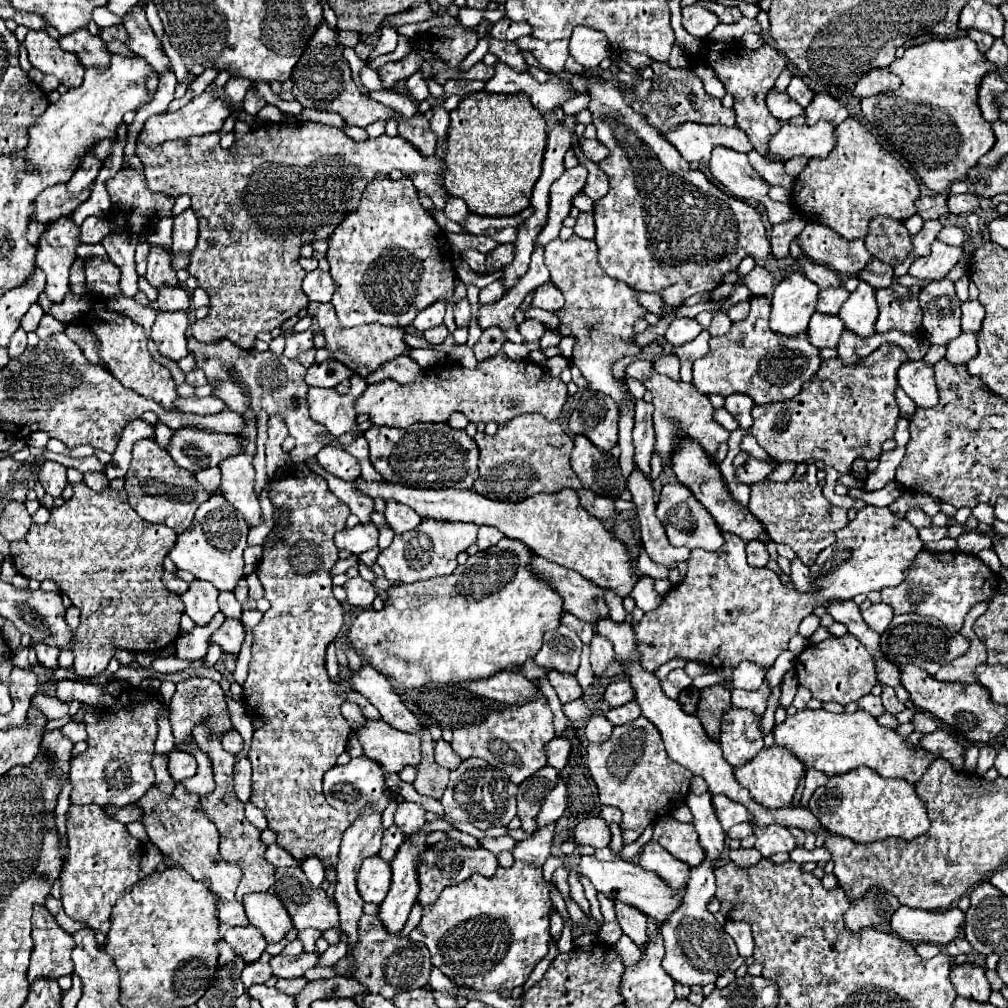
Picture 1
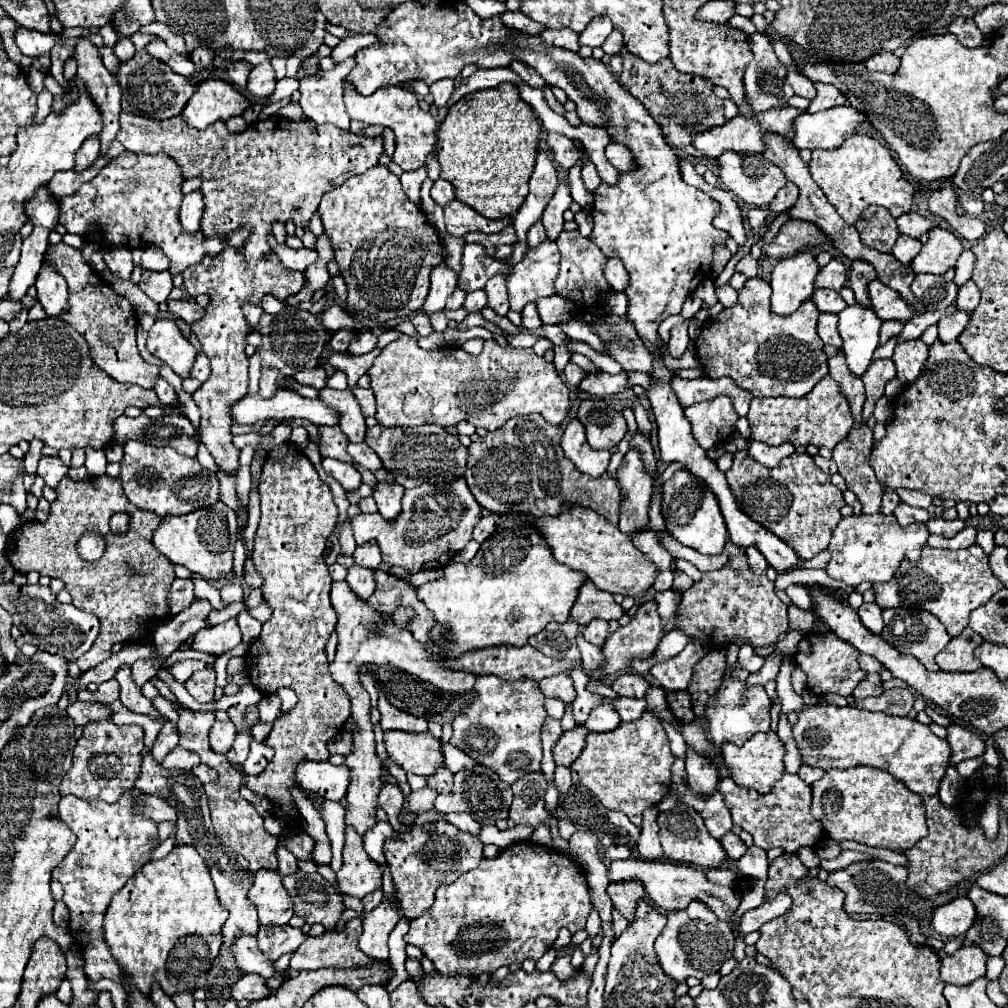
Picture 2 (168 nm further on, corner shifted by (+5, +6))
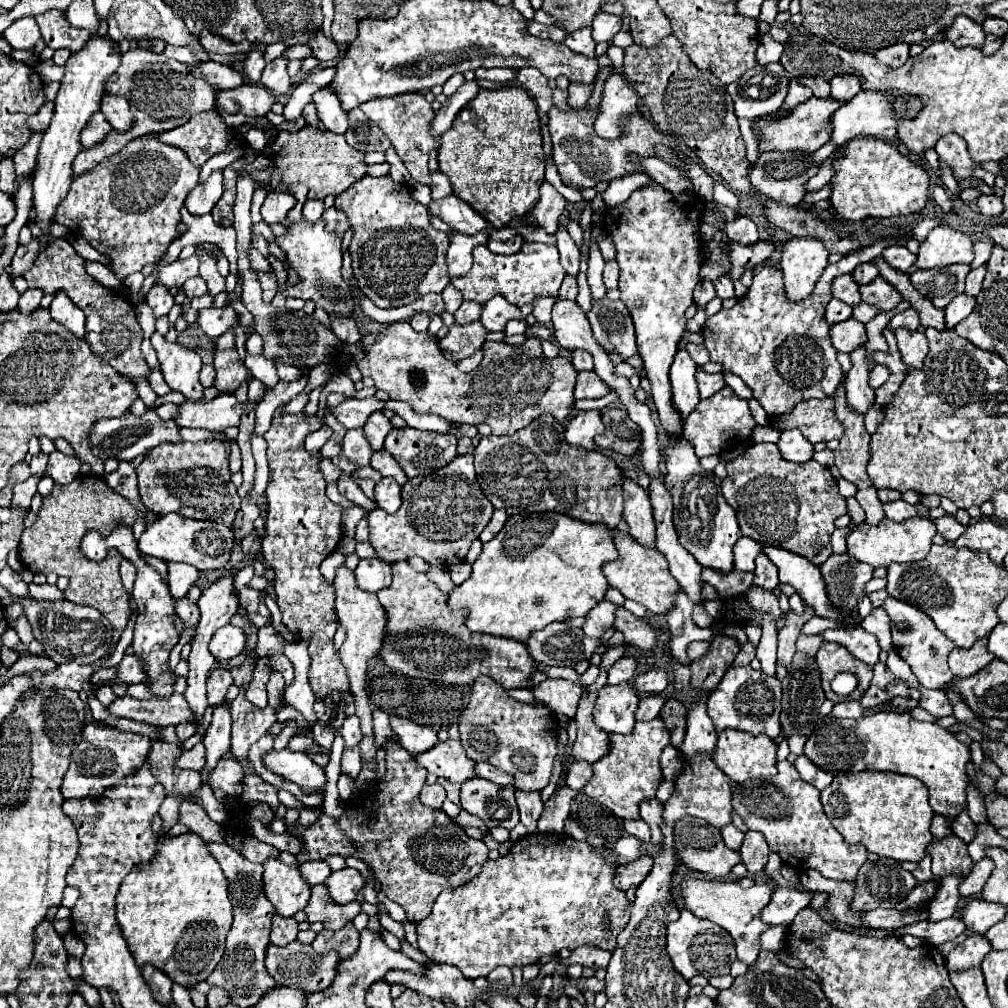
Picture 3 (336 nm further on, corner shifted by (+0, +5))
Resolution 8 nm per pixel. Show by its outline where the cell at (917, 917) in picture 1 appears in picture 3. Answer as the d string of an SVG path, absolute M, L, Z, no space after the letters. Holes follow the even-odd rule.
M969 898L967 904L961 908L961 918L969 932L985 934L991 926L995 926L1005 916L1005 906L985 902L981 898Z

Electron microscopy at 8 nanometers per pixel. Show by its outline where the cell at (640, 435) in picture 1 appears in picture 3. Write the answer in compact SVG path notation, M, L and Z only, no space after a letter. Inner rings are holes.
M631 478L623 480L623 518L629 526L629 534L643 546L655 546L655 520L651 516L651 504L647 492Z

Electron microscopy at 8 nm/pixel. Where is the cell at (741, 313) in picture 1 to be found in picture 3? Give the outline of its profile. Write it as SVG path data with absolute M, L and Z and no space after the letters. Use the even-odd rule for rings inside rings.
M721 276L721 278L717 278L715 282L715 290L717 290L717 296L719 298L733 298L735 296L735 290L733 290L733 280L729 278L729 276Z

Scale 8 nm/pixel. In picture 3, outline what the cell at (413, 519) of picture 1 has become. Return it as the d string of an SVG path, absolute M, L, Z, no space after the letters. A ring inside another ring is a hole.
M381 478L375 486L375 502L381 510L393 514L401 506L401 486L393 478Z

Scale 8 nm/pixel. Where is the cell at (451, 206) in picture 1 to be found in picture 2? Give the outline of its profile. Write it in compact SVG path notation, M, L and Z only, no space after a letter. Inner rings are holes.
M436 179L430 195L432 195L432 199L434 199L438 205L444 207L444 205L448 205L448 203L454 199L454 187L452 187L448 181L444 181L444 179Z

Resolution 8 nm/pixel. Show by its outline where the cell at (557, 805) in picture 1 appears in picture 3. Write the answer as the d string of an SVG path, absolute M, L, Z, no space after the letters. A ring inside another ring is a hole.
M579 760L579 762L573 762L571 766L569 766L569 772L567 772L567 786L571 788L571 790L581 790L587 782L589 782L589 778L593 776L593 770L591 770L591 764L587 764L587 762L583 762L583 760Z

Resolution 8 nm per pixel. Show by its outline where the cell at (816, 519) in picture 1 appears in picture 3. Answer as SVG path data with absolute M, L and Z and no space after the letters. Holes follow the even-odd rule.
M753 444L727 464L729 474L721 484L723 496L737 514L743 536L805 556L819 566L831 556L835 520L847 514L845 498L837 490L827 466L815 460L791 464L779 456L775 444Z

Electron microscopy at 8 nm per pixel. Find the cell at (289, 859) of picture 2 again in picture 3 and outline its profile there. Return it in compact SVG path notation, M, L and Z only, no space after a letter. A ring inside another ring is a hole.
M323 860L299 864L299 870L301 870L303 880L305 880L307 884L321 884L321 882L325 882L327 876L331 874L331 868L329 868L327 862L323 862Z

